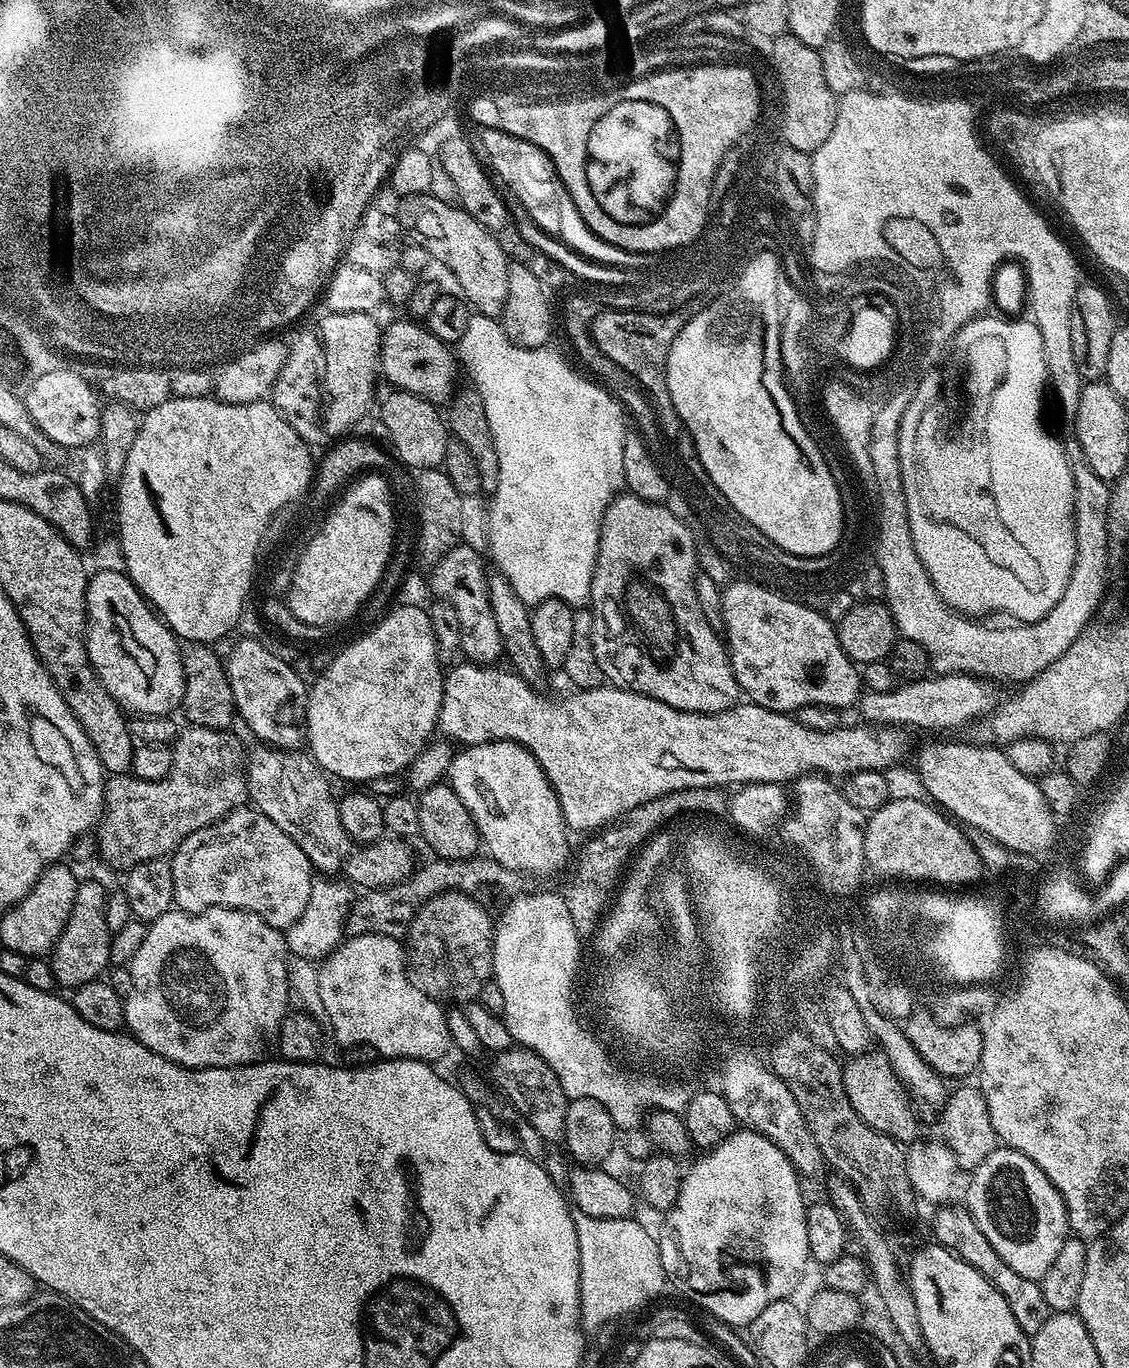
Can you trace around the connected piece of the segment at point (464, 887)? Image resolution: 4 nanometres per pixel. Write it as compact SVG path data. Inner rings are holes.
M477 854L471 860L432 858L429 861L429 864L424 864L421 868L419 865L400 884L392 884L389 888L369 888L363 894L357 895L345 920L345 933L348 936L365 936L367 932L373 932L379 936L407 937L416 912L428 900L442 895L443 892L461 892L485 906L503 906L512 897L521 895L521 873L512 872L496 860L483 855Z

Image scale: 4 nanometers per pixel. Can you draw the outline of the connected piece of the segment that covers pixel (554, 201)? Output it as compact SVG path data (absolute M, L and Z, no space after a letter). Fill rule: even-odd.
M485 128L482 135L484 135L485 152L483 155L490 161L491 171L499 177L502 184L502 179L504 179L503 187L509 193L512 191L511 195L515 200L522 202L522 206L526 206L528 213L539 224L557 220L560 216L560 199L564 200L568 196L568 191L552 159L538 146L517 136L506 134L502 130ZM490 159L492 159L492 164Z

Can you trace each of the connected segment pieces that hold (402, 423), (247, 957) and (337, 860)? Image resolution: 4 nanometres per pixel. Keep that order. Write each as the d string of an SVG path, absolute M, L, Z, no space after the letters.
M392 390L389 393L380 408L378 420L386 426L387 439L392 440L391 451L395 459L412 470L441 467L446 458L446 446L450 439L450 429L441 409L431 400L423 400L421 396L409 392Z
M208 908L204 912L193 913L173 910L162 914L162 918L148 924L146 938L130 965L134 986L130 994L123 997L127 1031L152 1052L170 1062L181 1064L183 1068L241 1068L247 1064L262 1064L273 1055L280 1038L280 1027L284 1025L284 1018L290 1012L287 992L288 951L285 933L281 929L270 926L260 916L245 912L242 908Z
M256 746L253 752L251 749L247 753L246 771L248 797L254 807L302 846L302 854L306 854L317 873L339 873L354 845L346 830L342 830L338 800L335 795L332 797L330 780L324 769L303 751Z

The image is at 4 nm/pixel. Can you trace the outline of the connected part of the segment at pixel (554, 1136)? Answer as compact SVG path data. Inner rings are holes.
M513 1046L504 1052L497 1052L491 1057L492 1073L490 1079L495 1091L501 1093L511 1111L520 1115L519 1119L527 1126L538 1130L544 1141L549 1145L559 1145L566 1130L566 1106L569 1098L562 1090L562 1082L558 1082L558 1074L542 1062L529 1048Z

